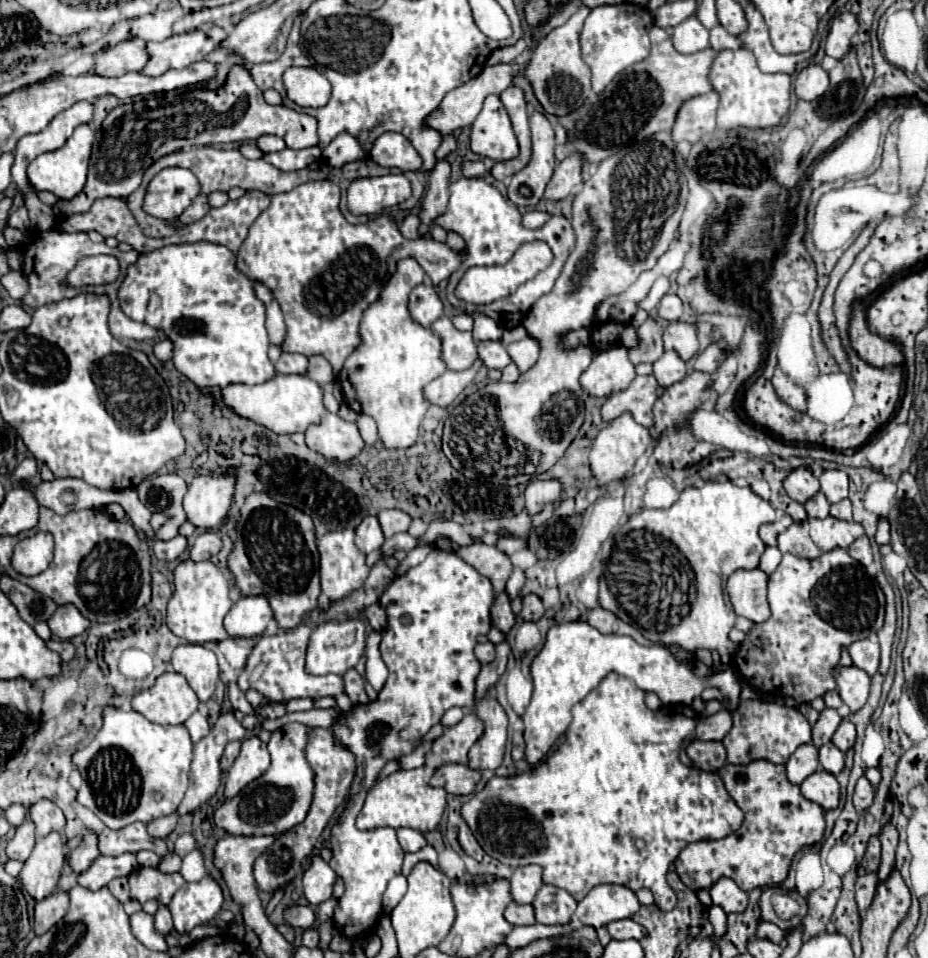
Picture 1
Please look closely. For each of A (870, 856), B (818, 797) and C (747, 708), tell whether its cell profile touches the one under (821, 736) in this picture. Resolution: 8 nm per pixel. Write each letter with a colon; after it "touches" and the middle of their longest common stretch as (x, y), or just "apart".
A: apart
B: apart
C: touches (812, 733)

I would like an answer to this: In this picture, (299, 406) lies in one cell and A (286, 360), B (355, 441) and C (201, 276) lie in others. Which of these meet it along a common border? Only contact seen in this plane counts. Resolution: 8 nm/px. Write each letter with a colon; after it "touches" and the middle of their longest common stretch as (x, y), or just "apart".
A: touches (291, 374)
B: touches (316, 422)
C: touches (247, 383)

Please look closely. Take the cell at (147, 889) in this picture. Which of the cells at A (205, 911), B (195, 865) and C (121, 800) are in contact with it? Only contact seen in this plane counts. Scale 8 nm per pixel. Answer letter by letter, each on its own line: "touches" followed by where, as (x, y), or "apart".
A: touches (176, 891)
B: touches (182, 876)
C: apart

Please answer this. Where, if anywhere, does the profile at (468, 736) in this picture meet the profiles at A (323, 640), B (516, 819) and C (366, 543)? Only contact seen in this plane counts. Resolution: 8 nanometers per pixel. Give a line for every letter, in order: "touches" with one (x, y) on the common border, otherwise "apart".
A: apart
B: apart
C: apart

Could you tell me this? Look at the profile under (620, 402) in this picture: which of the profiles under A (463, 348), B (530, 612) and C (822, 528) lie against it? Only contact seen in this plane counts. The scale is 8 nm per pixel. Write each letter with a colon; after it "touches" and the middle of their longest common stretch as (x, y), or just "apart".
A: apart
B: apart
C: apart

